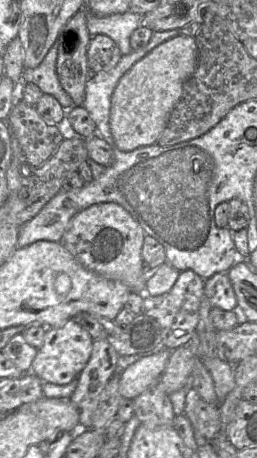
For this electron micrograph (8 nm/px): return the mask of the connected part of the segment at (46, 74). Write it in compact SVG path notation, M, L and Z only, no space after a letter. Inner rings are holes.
M57 40L49 49L42 62L33 69L24 69L21 80L24 83L34 83L43 94L53 96L64 108L68 110L73 106L70 96L62 88L56 73Z

